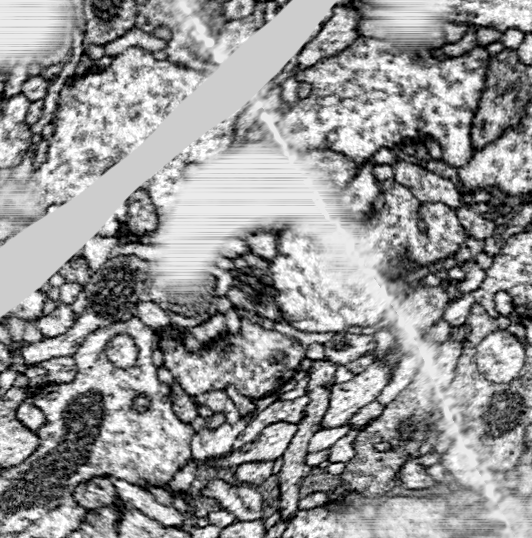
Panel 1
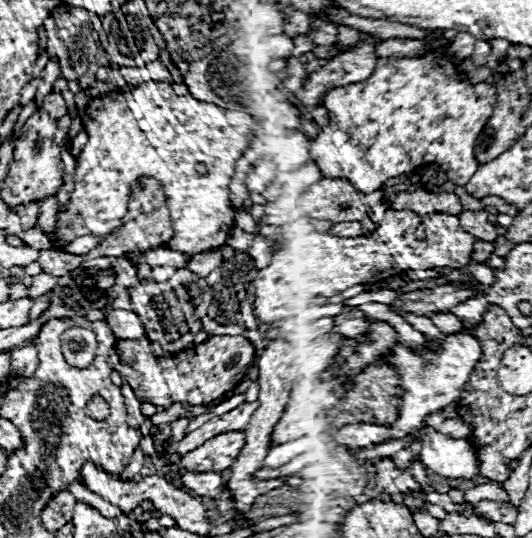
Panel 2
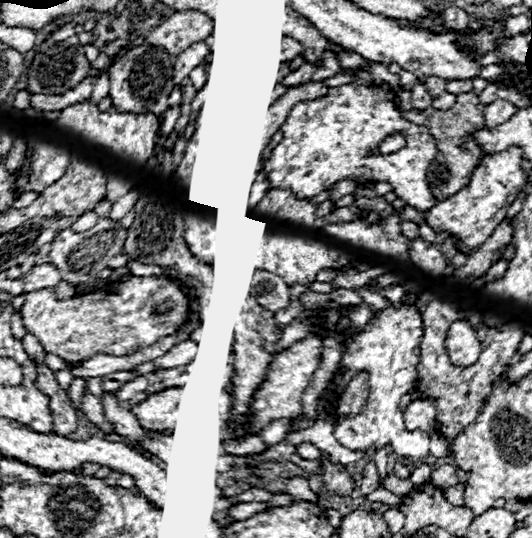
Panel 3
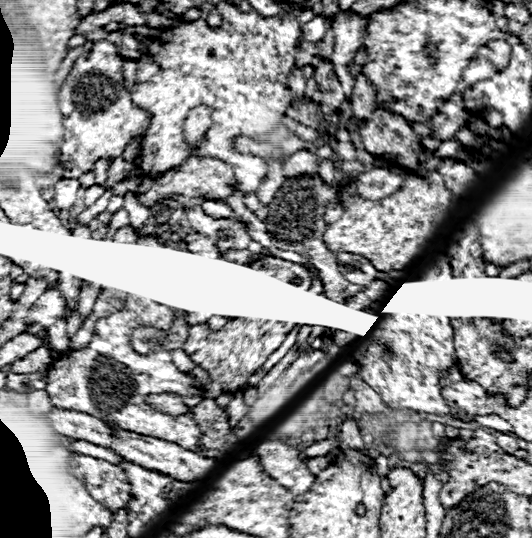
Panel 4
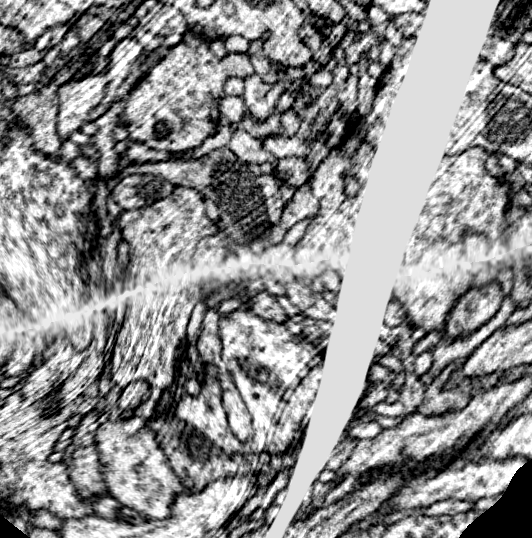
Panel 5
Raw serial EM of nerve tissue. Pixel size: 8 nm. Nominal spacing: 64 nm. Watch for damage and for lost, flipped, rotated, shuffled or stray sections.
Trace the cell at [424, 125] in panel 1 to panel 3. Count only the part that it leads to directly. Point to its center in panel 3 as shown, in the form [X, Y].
[324, 140]

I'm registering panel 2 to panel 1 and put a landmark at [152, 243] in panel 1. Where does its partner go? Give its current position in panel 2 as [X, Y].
[155, 247]

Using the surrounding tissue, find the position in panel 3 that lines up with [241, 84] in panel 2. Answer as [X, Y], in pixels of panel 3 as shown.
[155, 82]

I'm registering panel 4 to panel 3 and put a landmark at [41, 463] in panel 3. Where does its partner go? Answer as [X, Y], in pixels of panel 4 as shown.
[178, 479]

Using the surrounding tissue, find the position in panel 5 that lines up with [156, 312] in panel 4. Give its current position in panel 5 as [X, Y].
[279, 58]

